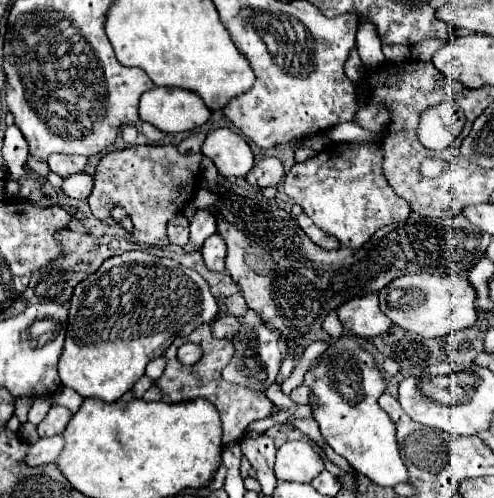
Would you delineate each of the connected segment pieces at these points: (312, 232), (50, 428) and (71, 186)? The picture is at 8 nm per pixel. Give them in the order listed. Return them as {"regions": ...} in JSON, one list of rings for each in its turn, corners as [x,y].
{"regions":[[[[304,212],[298,216],[298,224],[300,224],[300,228],[304,230],[304,234],[306,234],[316,246],[320,246],[320,248],[324,248],[324,250],[334,250],[334,248],[340,246],[340,242],[338,242],[336,238],[328,236],[326,232],[322,232]]],[[[54,404],[54,406],[50,408],[50,412],[46,414],[46,418],[38,424],[38,434],[40,434],[40,436],[62,434],[64,428],[68,426],[70,418],[72,418],[72,412],[70,412],[68,408]]],[[[72,174],[68,178],[64,178],[64,184],[62,184],[62,192],[74,200],[84,200],[90,196],[92,192],[92,186],[94,186],[94,178],[88,176],[88,174]]]]}

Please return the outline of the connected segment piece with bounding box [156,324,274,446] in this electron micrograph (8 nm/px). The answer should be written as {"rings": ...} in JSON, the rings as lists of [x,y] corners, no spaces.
{"rings":[[[202,324],[200,328],[196,328],[190,336],[188,342],[194,342],[202,348],[202,358],[194,364],[194,366],[182,366],[182,364],[172,364],[176,362],[176,350],[180,344],[184,344],[186,338],[178,338],[176,344],[172,344],[168,348],[168,352],[164,352],[164,360],[166,360],[166,370],[164,374],[156,380],[156,384],[160,386],[162,394],[164,394],[164,402],[166,402],[166,394],[168,394],[168,402],[182,402],[182,400],[194,400],[194,398],[204,398],[210,400],[218,412],[220,412],[220,420],[222,420],[222,444],[228,446],[232,442],[236,442],[238,438],[244,436],[246,428],[262,418],[268,418],[272,414],[274,404],[268,400],[268,396],[264,392],[256,392],[250,388],[244,388],[240,384],[232,384],[220,378],[222,368],[232,360],[234,356],[234,348],[230,340],[218,340],[212,336],[212,326],[210,324]]]}

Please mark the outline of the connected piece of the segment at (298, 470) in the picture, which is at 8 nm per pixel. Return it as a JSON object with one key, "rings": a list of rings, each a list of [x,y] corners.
{"rings":[[[304,440],[284,442],[276,452],[274,474],[278,480],[310,482],[322,470],[324,470],[324,460],[312,448],[310,442],[304,442]]]}

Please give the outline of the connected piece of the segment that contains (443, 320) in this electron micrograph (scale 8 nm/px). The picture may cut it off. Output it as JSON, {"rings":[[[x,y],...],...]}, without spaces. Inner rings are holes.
{"rings":[[[456,274],[448,276],[400,276],[384,286],[380,292],[380,310],[400,328],[420,334],[424,338],[440,338],[450,332],[470,328],[476,322],[476,292],[474,288]]]}

